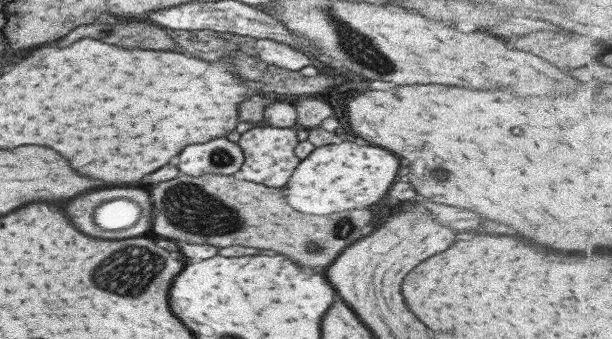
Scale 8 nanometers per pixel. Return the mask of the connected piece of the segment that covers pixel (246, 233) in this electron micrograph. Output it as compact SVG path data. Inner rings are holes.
M180 174L151 188L149 200L153 207L151 230L157 236L191 244L209 244L215 248L249 246L273 250L277 254L297 258L297 264L307 268L329 266L345 246L367 236L374 229L369 210L361 210L361 226L357 214L295 214L291 208L287 208L287 202L279 190L236 179L232 175L203 174L189 178L186 174ZM341 224L347 228L347 234L343 236L337 232Z

